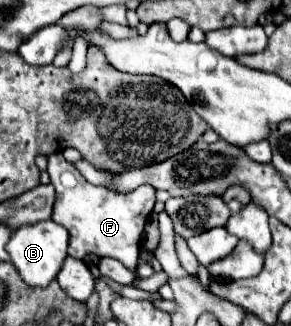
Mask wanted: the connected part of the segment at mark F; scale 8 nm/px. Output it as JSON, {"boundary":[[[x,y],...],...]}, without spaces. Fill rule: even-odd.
{"boundary":[[[60,151],[48,155],[48,173],[50,173],[50,183],[56,187],[52,221],[64,225],[70,233],[68,255],[76,259],[84,259],[90,253],[98,257],[112,257],[122,261],[136,275],[136,279],[142,279],[136,273],[136,267],[138,267],[138,253],[142,247],[144,227],[154,207],[154,187],[140,185],[136,191],[118,193],[108,187],[92,185],[72,163],[68,163],[62,157]]]}

